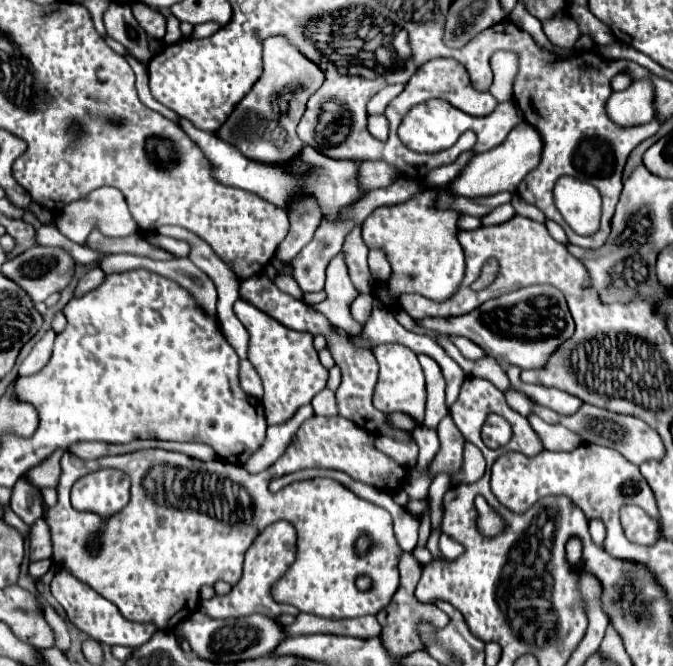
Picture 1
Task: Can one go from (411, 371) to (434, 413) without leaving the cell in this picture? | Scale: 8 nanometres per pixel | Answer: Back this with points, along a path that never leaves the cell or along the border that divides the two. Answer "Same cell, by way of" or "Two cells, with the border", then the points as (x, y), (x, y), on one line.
Two cells, with the border (417, 354), (427, 381), (427, 405), (425, 419), (423, 419), (422, 424)

